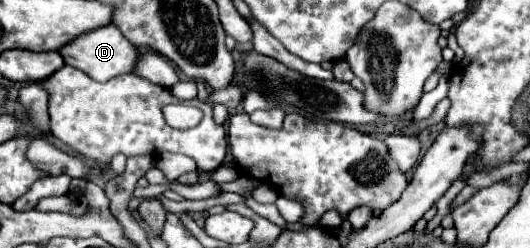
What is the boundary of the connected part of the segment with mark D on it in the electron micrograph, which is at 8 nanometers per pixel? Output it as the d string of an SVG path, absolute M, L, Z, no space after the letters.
M113 25L113 27L101 27L101 31L89 31L89 35L81 35L81 39L75 39L73 43L69 43L69 47L61 47L61 55L67 65L81 69L95 81L109 81L117 75L133 73L135 65L137 65L139 51Z

